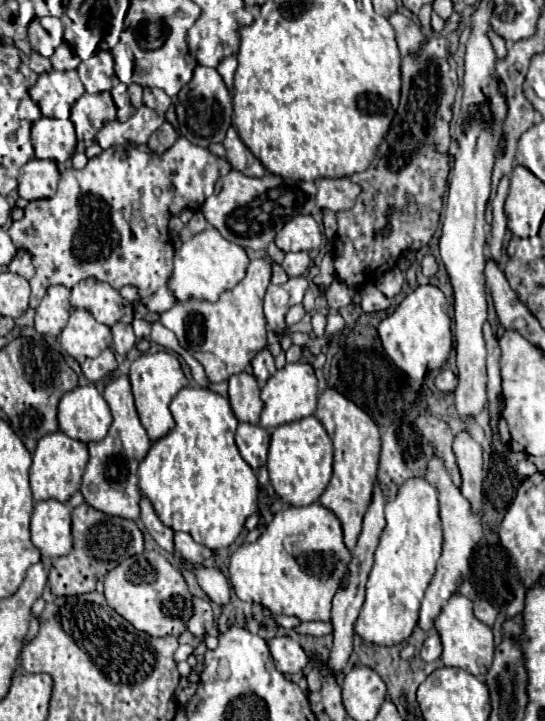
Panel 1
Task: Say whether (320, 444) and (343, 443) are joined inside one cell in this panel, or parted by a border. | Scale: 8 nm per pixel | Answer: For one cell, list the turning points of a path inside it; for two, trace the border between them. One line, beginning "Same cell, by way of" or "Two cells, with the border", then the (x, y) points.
Two cells, with the border (315, 416), (326, 428), (334, 446), (332, 478), (324, 494), (320, 497), (319, 502)

